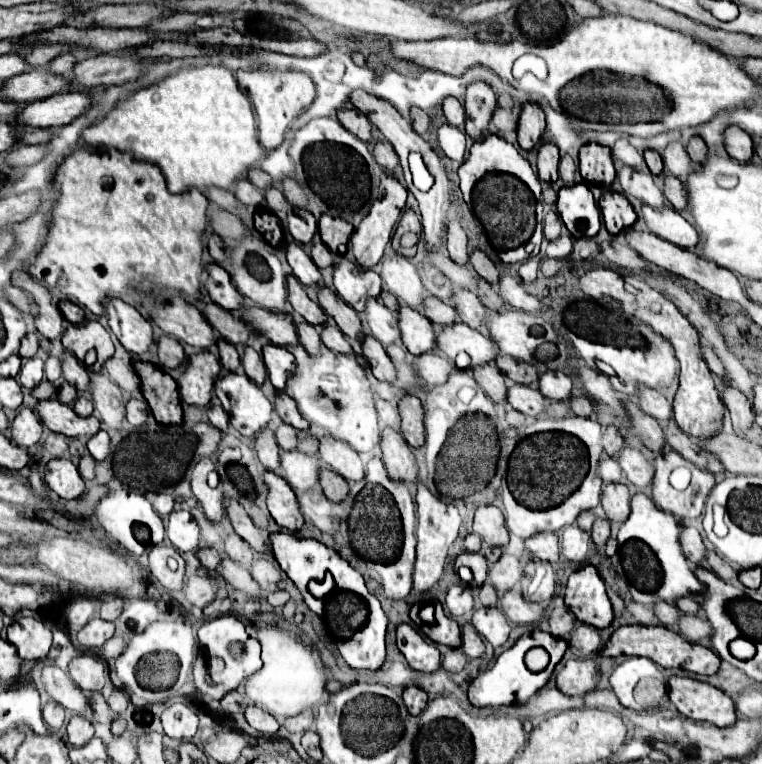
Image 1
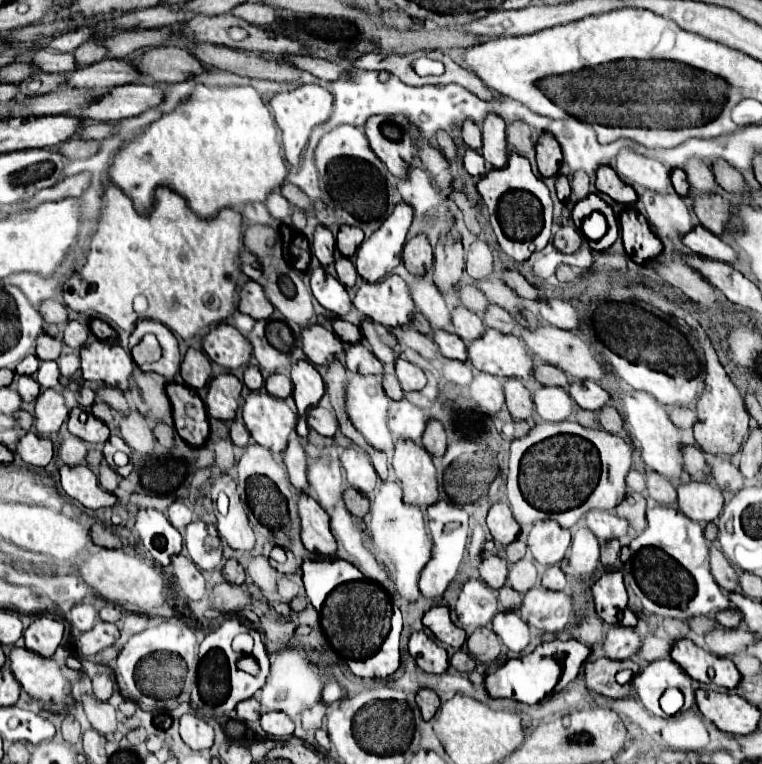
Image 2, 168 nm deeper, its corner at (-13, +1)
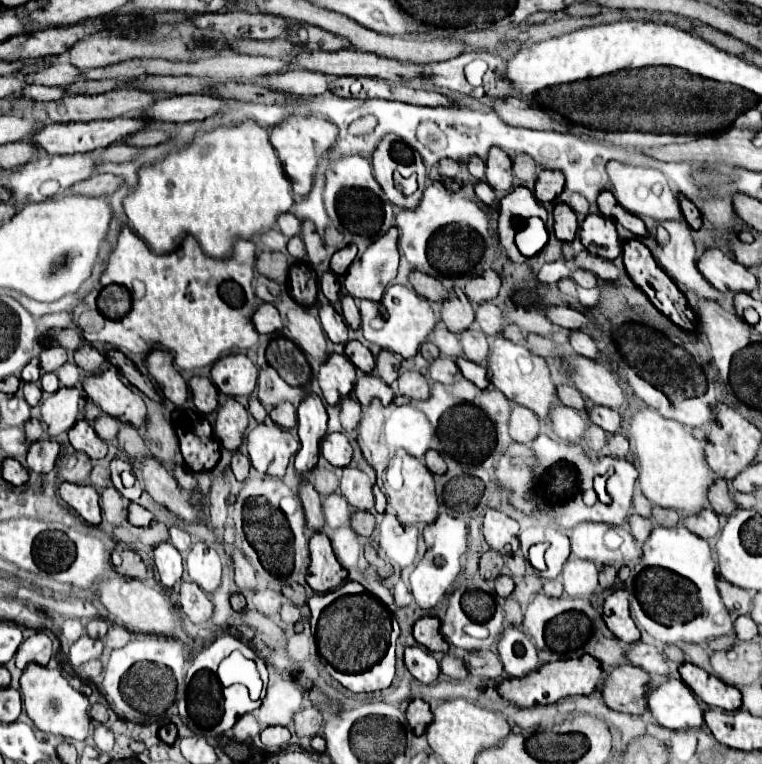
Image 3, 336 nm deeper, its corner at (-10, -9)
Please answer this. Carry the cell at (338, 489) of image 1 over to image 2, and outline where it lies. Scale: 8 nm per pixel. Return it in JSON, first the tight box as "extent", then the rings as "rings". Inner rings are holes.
{"extent":[344,489,370,517],"rings":[[[348,489],[348,491],[344,493],[344,503],[346,503],[346,509],[348,509],[354,517],[364,517],[364,515],[368,513],[368,507],[370,507],[368,497],[362,495],[362,493],[358,493],[356,489]]]}

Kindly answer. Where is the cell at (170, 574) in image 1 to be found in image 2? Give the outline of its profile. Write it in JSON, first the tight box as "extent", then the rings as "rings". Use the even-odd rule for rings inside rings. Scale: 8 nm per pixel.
{"extent":[172,555,206,601],"rings":[[[174,555],[172,557],[172,569],[176,575],[178,587],[186,593],[186,597],[200,601],[206,593],[206,583],[204,583],[202,571],[196,569],[196,565],[186,555]]]}

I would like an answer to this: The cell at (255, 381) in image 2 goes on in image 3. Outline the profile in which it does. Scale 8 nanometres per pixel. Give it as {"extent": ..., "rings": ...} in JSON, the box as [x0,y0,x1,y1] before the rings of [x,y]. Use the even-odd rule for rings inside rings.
{"extent":[249,397,267,421],"rings":[[[249,397],[249,413],[251,413],[257,421],[265,421],[265,417],[267,417],[267,411],[265,411],[265,407],[259,403],[257,397]]]}

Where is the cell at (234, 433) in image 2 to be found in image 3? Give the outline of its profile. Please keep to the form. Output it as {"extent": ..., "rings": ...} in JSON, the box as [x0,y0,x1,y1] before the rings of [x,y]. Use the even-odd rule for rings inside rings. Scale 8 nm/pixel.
{"extent":[231,449,251,481],"rings":[[[237,449],[237,451],[233,453],[233,459],[231,459],[231,469],[233,469],[235,477],[237,477],[239,481],[243,481],[243,479],[247,477],[249,469],[251,469],[251,461],[249,461],[249,457],[247,457],[243,451]]]}

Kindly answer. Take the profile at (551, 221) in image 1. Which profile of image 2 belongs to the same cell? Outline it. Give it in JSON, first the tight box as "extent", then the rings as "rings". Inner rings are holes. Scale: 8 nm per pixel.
{"extent":[556,227,584,253],"rings":[[[560,227],[558,233],[556,233],[556,239],[564,239],[566,245],[564,247],[558,247],[562,249],[564,253],[576,253],[580,249],[580,245],[584,243],[584,235],[580,231],[576,231],[574,227]]]}

